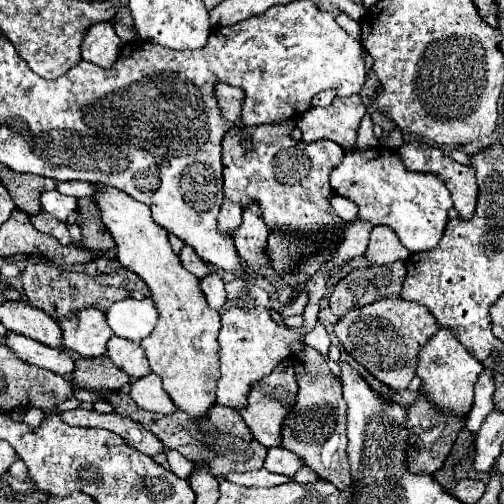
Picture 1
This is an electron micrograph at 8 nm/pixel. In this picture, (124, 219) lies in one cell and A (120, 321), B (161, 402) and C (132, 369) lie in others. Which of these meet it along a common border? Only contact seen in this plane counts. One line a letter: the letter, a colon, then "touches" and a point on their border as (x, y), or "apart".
A: touches (158, 318)
B: touches (165, 389)
C: touches (146, 356)

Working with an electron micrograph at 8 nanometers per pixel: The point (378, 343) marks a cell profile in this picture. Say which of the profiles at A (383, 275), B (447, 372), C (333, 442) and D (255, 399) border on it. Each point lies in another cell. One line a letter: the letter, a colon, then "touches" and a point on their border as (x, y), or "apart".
A: touches (368, 304)
B: touches (422, 348)
C: apart
D: apart

